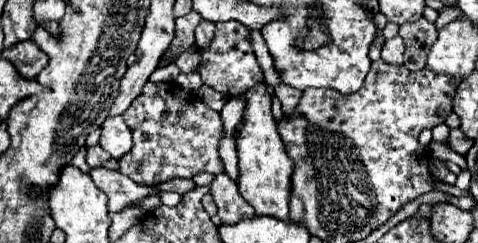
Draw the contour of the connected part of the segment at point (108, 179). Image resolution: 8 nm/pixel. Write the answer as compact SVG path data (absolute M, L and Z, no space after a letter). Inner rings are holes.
M93 168L89 172L89 176L107 194L111 212L121 212L123 208L127 208L127 204L143 200L149 194L159 194L159 190L143 188L141 184L133 182L131 178L127 178L121 172L111 172L105 168Z

